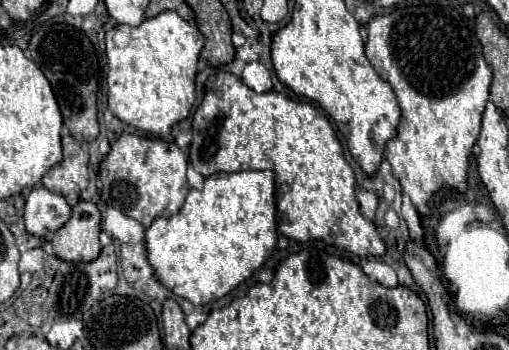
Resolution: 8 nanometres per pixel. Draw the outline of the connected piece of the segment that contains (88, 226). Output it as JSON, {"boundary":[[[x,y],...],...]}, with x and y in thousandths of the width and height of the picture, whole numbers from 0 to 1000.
{"boundary":[[[153,574],[141,620],[102,683],[106,723],[126,746],[185,746],[196,729],[196,597],[181,574]]]}

